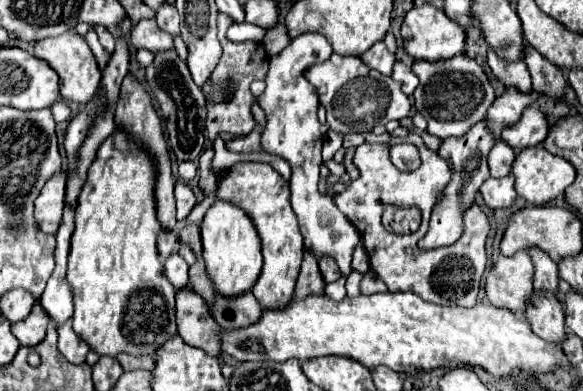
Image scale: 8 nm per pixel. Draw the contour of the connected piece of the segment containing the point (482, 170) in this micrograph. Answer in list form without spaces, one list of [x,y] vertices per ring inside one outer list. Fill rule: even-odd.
[[[485,120],[479,122],[475,128],[469,130],[469,134],[465,134],[461,140],[457,138],[449,138],[443,140],[441,148],[437,150],[437,154],[449,162],[451,166],[451,180],[445,186],[443,194],[439,196],[433,212],[431,212],[431,222],[429,222],[429,232],[423,236],[423,240],[419,242],[421,248],[441,248],[441,246],[451,246],[455,244],[461,234],[463,234],[463,214],[475,204],[477,200],[477,192],[481,188],[481,184],[489,178],[489,168],[487,168],[487,154],[493,148],[495,138],[491,132],[487,132],[487,124]]]

